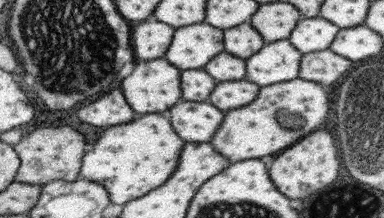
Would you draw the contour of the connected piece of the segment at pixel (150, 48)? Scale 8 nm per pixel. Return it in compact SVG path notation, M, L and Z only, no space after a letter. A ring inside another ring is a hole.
M152 18L138 23L129 37L134 61L163 57L174 30L173 27Z

